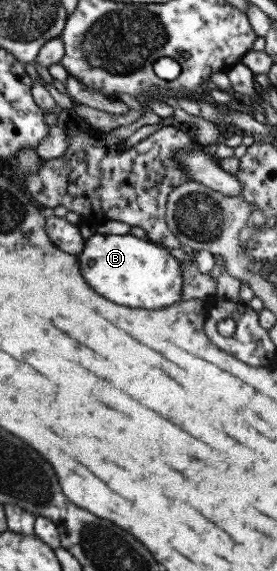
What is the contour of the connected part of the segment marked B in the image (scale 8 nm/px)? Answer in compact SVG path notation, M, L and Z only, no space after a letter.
M94 233L84 241L80 270L86 282L106 300L120 306L161 309L182 300L181 262L150 240L126 235Z

